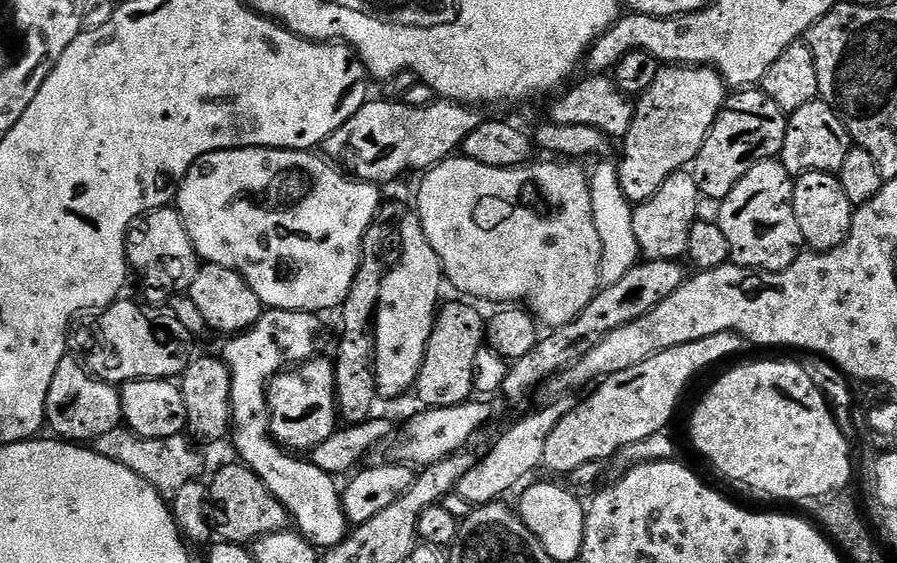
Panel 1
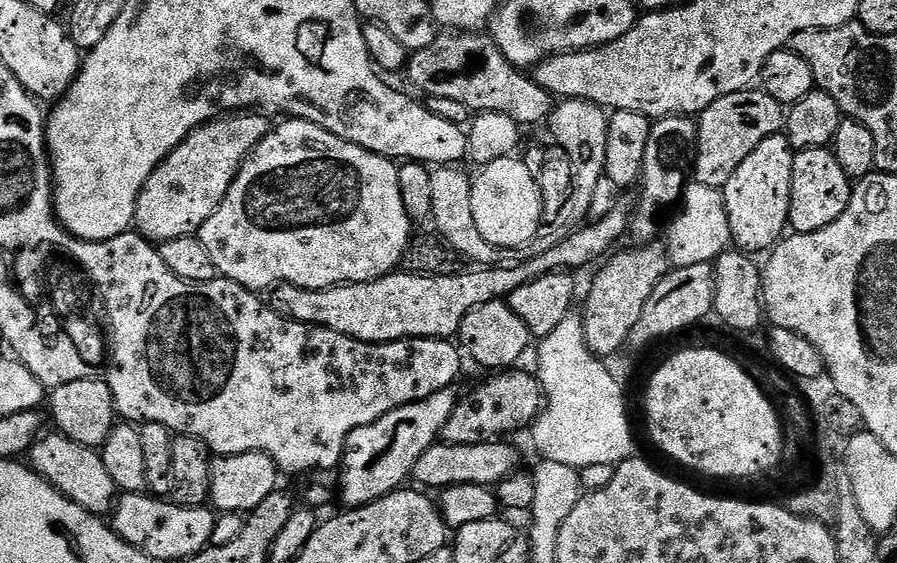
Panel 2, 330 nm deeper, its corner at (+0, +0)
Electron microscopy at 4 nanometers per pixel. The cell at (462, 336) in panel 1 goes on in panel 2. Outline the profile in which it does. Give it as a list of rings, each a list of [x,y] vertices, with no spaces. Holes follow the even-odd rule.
[[[500,370],[489,380],[484,380],[472,393],[461,395],[454,414],[446,422],[442,433],[445,444],[490,444],[499,441],[507,432],[516,432],[519,428],[527,429],[540,415],[546,401],[540,382],[531,371]]]

